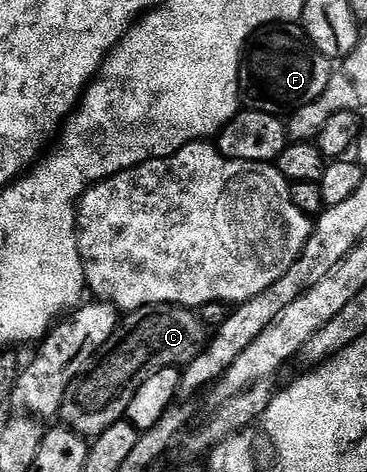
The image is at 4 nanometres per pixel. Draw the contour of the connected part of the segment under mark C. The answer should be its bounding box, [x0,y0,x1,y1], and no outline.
[58,306,210,440]

